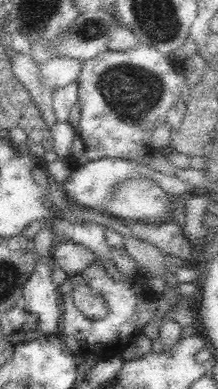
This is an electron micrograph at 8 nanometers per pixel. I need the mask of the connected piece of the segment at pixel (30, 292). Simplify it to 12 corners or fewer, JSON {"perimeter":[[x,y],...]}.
{"perimeter":[[40,257],[22,287],[21,305],[38,317],[41,335],[62,316],[53,259]]}

